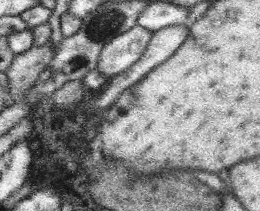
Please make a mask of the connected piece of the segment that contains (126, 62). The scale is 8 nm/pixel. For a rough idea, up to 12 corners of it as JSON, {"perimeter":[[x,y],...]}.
{"perimeter":[[138,24],[102,48],[96,70],[109,79],[142,57],[153,32]]}

